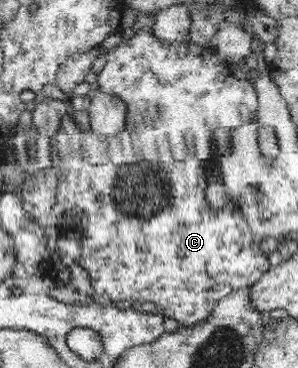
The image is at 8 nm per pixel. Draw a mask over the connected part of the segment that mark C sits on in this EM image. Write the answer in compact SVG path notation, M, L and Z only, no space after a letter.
M142 28L142 30L128 33L121 44L106 52L105 67L100 71L97 84L98 92L110 93L120 97L127 106L127 119L125 129L115 135L96 134L89 130L78 128L73 117L64 114L60 118L58 132L50 136L50 156L52 157L52 168L42 171L35 171L34 174L23 176L22 194L20 195L20 205L26 211L26 217L32 222L38 223L43 229L46 228L46 210L48 204L60 204L50 209L50 214L56 218L56 228L60 231L59 235L67 238L75 238L79 241L81 257L79 265L89 274L89 279L93 292L97 296L108 294L112 302L119 300L149 300L154 304L160 305L162 314L166 318L175 318L180 327L195 328L204 319L207 319L224 296L230 294L232 290L252 286L260 277L271 267L262 249L258 247L258 239L254 236L246 219L242 216L239 206L235 200L229 198L227 204L220 204L220 208L212 208L208 204L208 196L204 195L205 188L208 188L208 172L210 171L212 156L212 132L216 128L238 128L241 124L256 120L256 110L258 108L257 91L255 84L234 77L232 67L227 60L218 59L208 46L200 46L191 40L188 42L176 42L162 40L154 35L154 28Z

